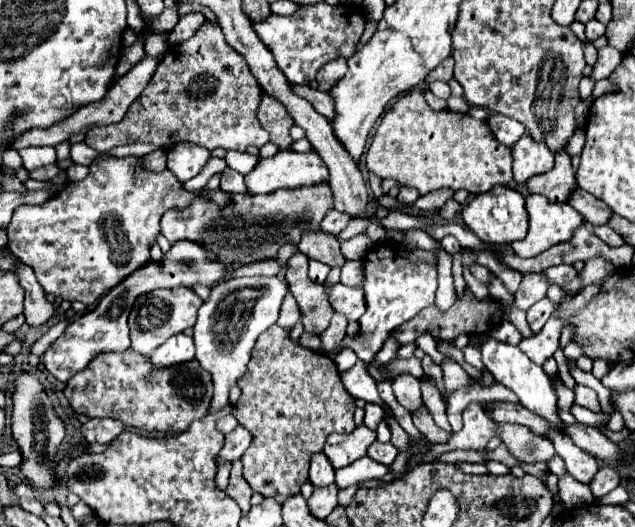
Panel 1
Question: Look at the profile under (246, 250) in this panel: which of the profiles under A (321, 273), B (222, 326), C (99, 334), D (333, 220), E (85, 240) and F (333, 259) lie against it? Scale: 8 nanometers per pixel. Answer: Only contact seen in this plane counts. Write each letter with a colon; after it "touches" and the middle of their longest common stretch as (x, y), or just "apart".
A: apart
B: touches (255, 275)
C: touches (205, 252)
D: touches (324, 217)
E: touches (176, 209)
F: touches (306, 232)

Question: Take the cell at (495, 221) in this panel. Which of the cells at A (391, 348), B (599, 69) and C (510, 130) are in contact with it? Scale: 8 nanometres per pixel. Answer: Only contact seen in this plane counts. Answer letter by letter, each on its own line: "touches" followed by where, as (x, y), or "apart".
A: apart
B: apart
C: apart

